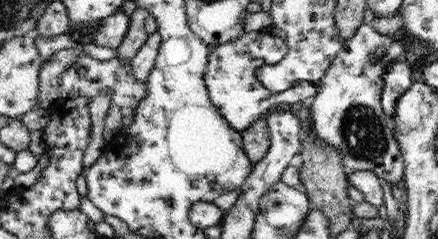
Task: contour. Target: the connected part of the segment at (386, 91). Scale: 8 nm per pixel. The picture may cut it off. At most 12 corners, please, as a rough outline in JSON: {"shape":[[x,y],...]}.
{"shape":[[411,59],[386,67],[381,104],[392,119],[398,99],[413,84]]}

